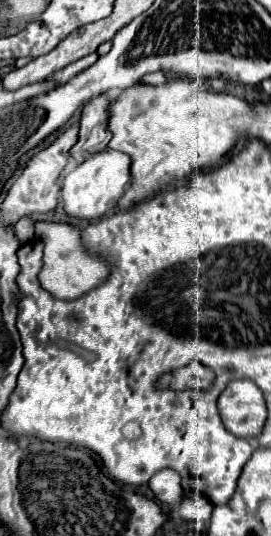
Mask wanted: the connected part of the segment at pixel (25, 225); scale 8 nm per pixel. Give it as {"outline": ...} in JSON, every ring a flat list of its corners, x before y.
{"outline":[[24,217,18,225,16,225,16,231,18,231,18,239,22,243,30,243,34,239,34,219,32,217]]}

